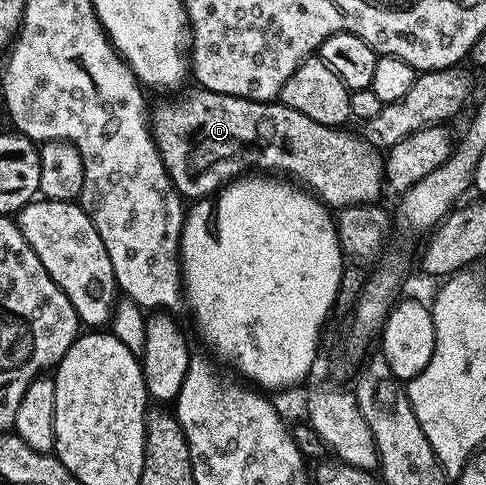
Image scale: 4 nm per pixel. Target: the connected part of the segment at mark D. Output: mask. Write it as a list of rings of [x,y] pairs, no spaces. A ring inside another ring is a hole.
[[[200,86],[194,87],[194,92],[189,92],[186,96],[181,96],[178,100],[165,100],[162,102],[161,105],[158,106],[157,109],[152,109],[151,112],[151,127],[153,129],[153,141],[157,144],[157,149],[159,150],[159,154],[163,158],[163,166],[165,167],[165,172],[171,178],[171,182],[173,183],[173,189],[182,196],[186,201],[189,202],[201,202],[204,201],[206,198],[212,197],[214,194],[221,191],[222,187],[226,184],[232,184],[234,180],[252,173],[256,170],[258,173],[261,174],[280,174],[282,177],[285,178],[292,178],[300,187],[308,190],[312,195],[316,196],[318,200],[321,201],[322,204],[328,206],[330,209],[333,210],[340,210],[342,208],[350,208],[351,206],[355,206],[356,204],[372,204],[374,202],[380,201],[381,199],[381,192],[384,191],[384,157],[382,153],[378,151],[378,149],[372,146],[366,146],[364,143],[363,145],[360,144],[359,141],[356,140],[355,137],[352,136],[351,133],[345,132],[349,130],[342,130],[341,128],[332,128],[331,126],[323,126],[319,122],[315,122],[315,118],[307,118],[307,114],[299,114],[299,110],[291,110],[291,106],[287,106],[286,104],[280,102],[270,102],[268,100],[248,100],[247,98],[239,98],[238,96],[232,96],[231,94],[219,94],[218,92],[212,92],[211,90],[207,90],[206,88],[202,88]]]

